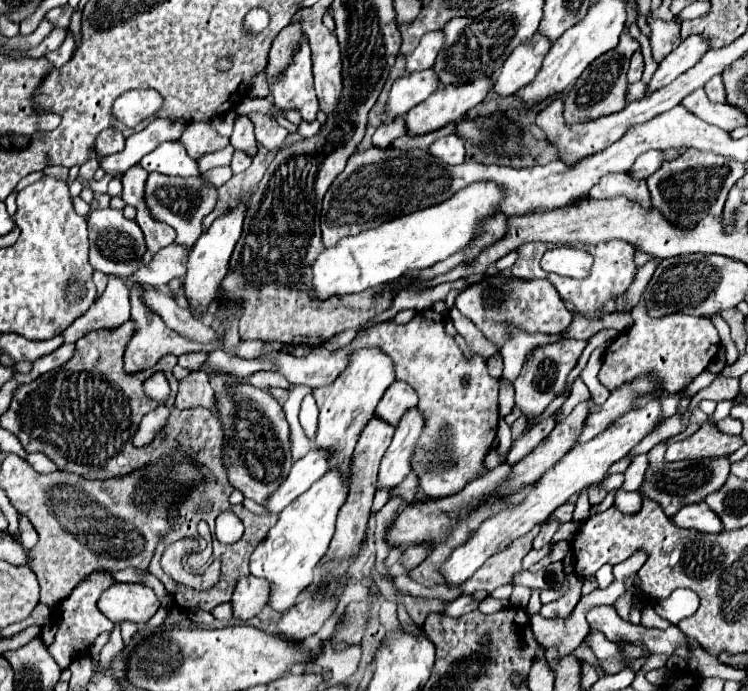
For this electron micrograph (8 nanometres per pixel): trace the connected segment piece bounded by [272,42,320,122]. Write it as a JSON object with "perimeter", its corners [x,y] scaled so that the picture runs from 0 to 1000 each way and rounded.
{"perimeter":[[[404,61],[398,78],[393,81],[393,90],[385,96],[377,116],[364,124],[364,139],[366,139],[366,148],[377,159],[398,156],[404,162],[406,174],[412,174],[412,177],[422,174],[428,153],[425,153],[425,142],[420,136],[412,61]]]}

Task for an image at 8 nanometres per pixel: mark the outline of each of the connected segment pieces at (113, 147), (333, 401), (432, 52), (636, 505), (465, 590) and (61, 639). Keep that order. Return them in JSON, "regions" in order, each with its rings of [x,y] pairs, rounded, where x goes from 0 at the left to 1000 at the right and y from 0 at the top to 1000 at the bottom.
{"regions":[[[[139,188],[128,201],[130,229],[135,229],[135,217],[140,217],[140,223],[158,221],[166,217],[166,197],[155,188]]],[[[484,504],[471,509],[465,530],[439,563],[417,564],[428,590],[422,645],[444,651],[441,674],[463,674],[476,645],[479,628],[484,625],[484,616],[489,616],[489,605],[500,599],[503,585],[508,582],[511,570],[527,550],[529,550],[529,538],[524,518],[508,504]]],[[[580,43],[580,46],[572,46],[559,69],[543,81],[543,104],[553,104],[553,101],[570,101],[580,93],[586,75],[591,72],[596,61],[596,52],[594,52],[594,43]]],[[[826,706],[824,718],[821,718],[821,732],[834,744],[845,744],[845,741],[856,738],[858,721],[853,712],[837,712],[834,706]]],[[[717,758],[706,773],[695,776],[674,796],[658,802],[647,813],[647,819],[642,825],[636,825],[636,834],[626,836],[623,842],[618,842],[612,848],[618,854],[618,860],[631,863],[636,854],[650,854],[655,860],[658,854],[663,854],[671,845],[684,845],[684,834],[695,828],[698,808],[709,799],[711,781],[722,770],[722,764],[725,764],[725,758]]],[[[128,825],[126,831],[118,831],[118,834],[94,857],[94,863],[86,865],[86,868],[72,880],[70,897],[72,897],[72,903],[78,906],[78,915],[75,915],[75,920],[72,920],[72,929],[64,935],[64,944],[70,946],[70,952],[78,958],[78,964],[80,964],[83,970],[88,970],[102,949],[118,944],[118,938],[126,932],[126,926],[128,926],[131,918],[136,918],[136,915],[152,909],[152,903],[150,903],[150,900],[131,883],[131,877],[128,877],[128,868],[134,865],[134,860],[136,860],[142,851],[152,848],[152,845],[158,845],[158,842],[152,839],[152,834],[150,834],[144,825]]]]}

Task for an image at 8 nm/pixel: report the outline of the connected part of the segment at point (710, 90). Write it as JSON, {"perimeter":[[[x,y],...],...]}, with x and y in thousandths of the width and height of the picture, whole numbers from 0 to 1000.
{"perimeter":[[[953,110],[941,124],[949,148],[971,148],[971,130],[963,110]]]}

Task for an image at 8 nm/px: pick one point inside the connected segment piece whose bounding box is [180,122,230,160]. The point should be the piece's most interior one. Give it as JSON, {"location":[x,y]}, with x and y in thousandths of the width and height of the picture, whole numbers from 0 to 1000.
{"location":[267,201]}

